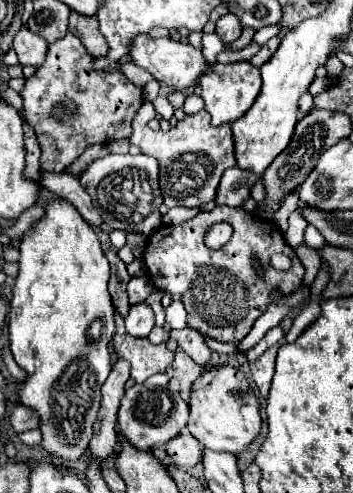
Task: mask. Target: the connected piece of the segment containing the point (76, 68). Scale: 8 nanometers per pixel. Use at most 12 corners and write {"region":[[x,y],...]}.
{"region":[[70,32],[20,96],[48,172],[132,134],[144,88]]}

